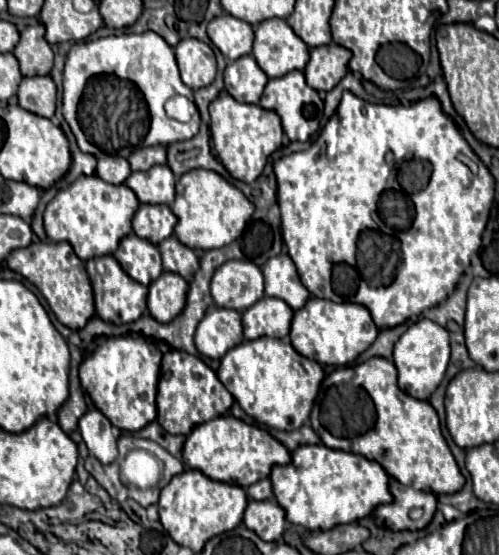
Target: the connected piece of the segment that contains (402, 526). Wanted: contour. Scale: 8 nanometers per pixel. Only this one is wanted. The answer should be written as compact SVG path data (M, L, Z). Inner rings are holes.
M394 478L390 480L390 492L394 502L376 508L378 526L390 530L418 531L425 529L438 511L437 496L432 492L422 492L414 486L402 486ZM416 510L420 510L418 516L414 514Z

